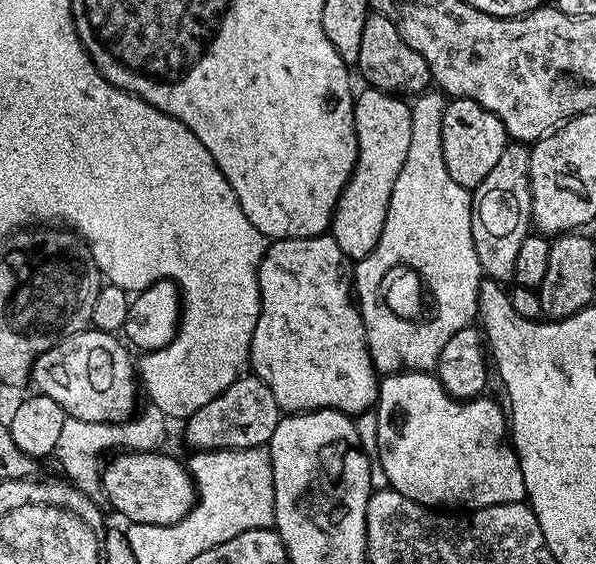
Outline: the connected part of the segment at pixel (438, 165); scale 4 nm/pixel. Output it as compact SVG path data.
M420 96L411 103L411 141L410 148L407 149L406 162L398 173L398 180L394 183L393 192L390 195L390 208L386 212L386 224L382 228L382 236L370 252L361 262L354 266L354 294L358 299L358 309L360 315L364 318L364 331L368 341L368 351L372 357L372 363L376 366L381 375L399 374L409 370L422 370L425 372L435 371L438 364L442 348L450 341L459 329L473 325L477 317L478 292L482 281L482 271L478 262L478 255L474 250L474 238L471 235L471 214L472 214L472 194L469 187L462 184L454 184L450 172L446 172L446 160L442 156L442 116L444 115L445 99L428 98L429 96Z

